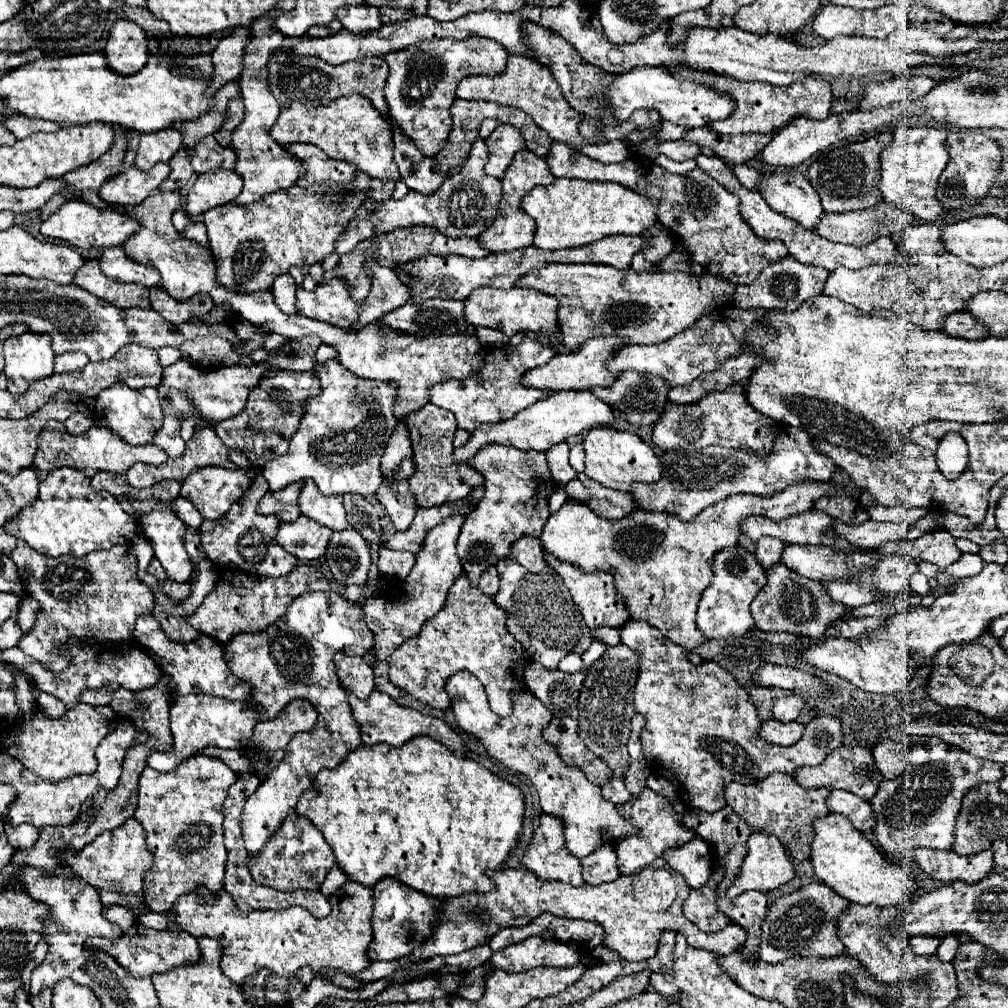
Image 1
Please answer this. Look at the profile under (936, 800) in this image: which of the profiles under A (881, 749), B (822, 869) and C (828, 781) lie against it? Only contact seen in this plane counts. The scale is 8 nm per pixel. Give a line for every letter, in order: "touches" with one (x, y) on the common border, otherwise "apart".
A: touches (904, 768)
B: touches (893, 863)
C: touches (876, 790)

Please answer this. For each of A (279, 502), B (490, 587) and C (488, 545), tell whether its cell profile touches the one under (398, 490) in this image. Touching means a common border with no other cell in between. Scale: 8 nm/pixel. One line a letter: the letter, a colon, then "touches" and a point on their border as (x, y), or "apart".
A: apart
B: apart
C: apart

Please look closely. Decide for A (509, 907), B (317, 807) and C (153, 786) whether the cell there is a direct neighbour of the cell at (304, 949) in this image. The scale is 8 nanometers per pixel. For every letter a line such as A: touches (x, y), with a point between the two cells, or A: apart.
A: touches (357, 973)
B: touches (361, 883)
C: touches (179, 897)

